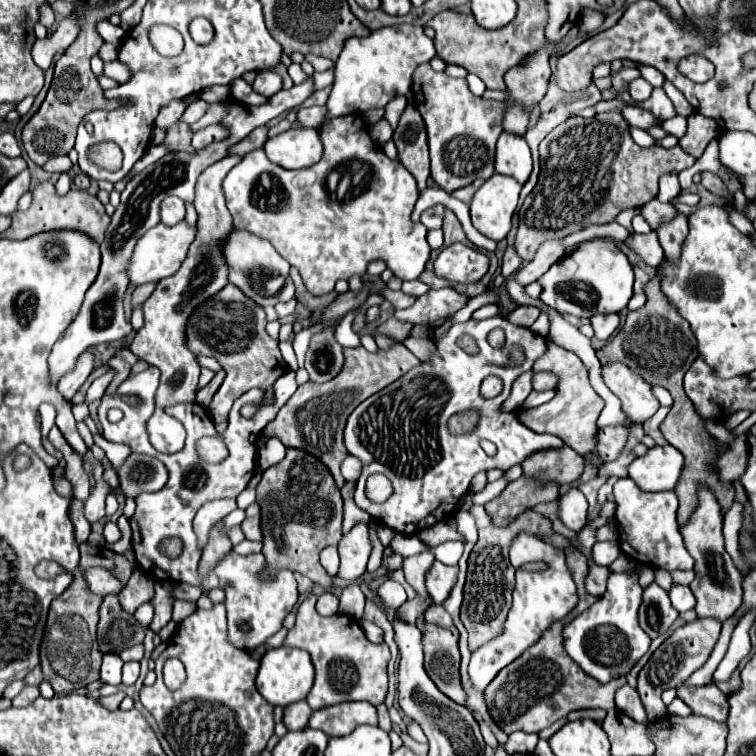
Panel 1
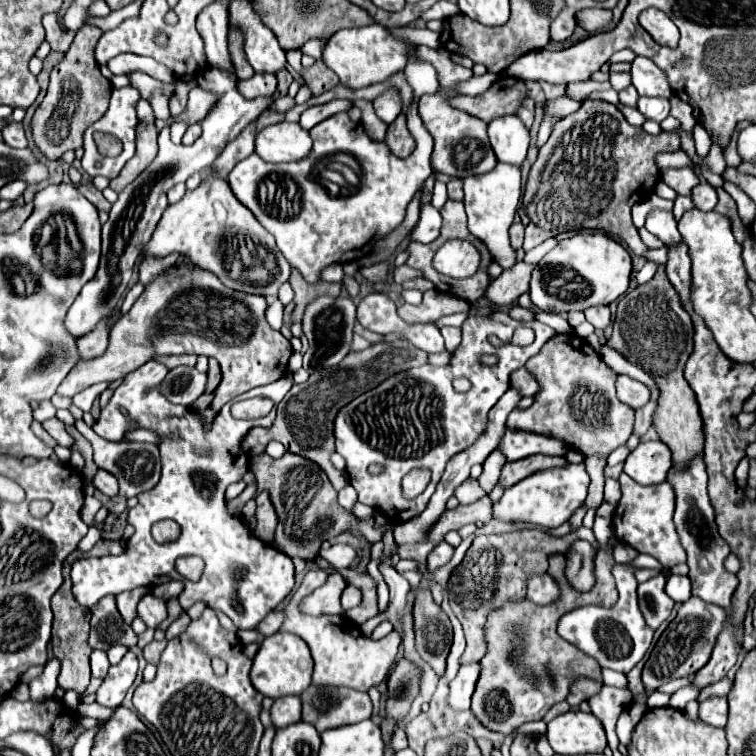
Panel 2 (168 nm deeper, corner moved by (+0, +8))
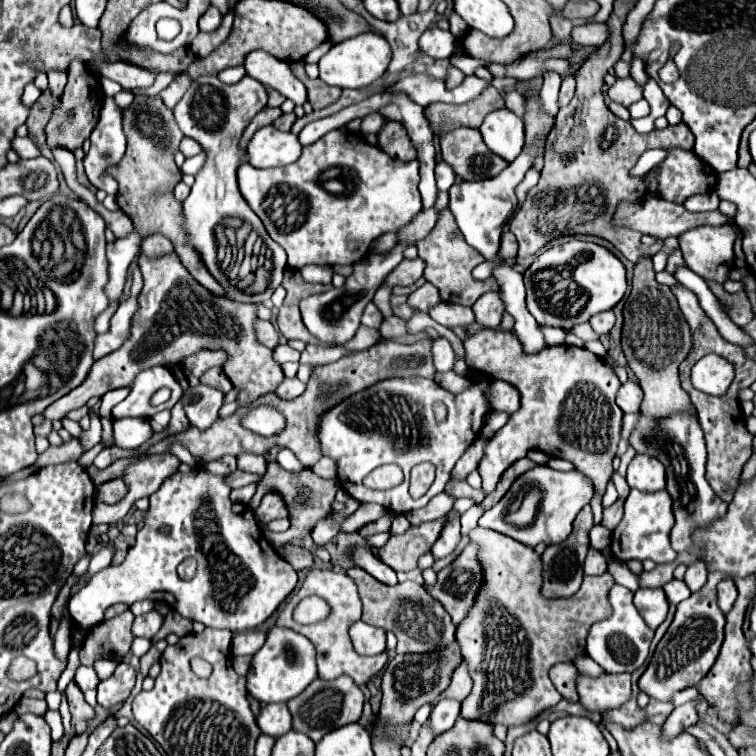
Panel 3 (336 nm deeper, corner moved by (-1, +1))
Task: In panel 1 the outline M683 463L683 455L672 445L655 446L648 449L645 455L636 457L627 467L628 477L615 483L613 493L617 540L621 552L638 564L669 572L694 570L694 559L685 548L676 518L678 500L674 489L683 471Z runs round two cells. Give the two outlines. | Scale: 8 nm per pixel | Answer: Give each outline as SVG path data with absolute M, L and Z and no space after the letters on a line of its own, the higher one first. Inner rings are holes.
M670 444L648 449L627 467L629 477L645 492L674 490L683 471L684 458Z
M630 477L616 481L613 488L616 510L614 518L618 526L618 542L621 552L636 563L652 568L694 570L694 559L685 548L680 535L676 514L677 494L674 490L645 492Z

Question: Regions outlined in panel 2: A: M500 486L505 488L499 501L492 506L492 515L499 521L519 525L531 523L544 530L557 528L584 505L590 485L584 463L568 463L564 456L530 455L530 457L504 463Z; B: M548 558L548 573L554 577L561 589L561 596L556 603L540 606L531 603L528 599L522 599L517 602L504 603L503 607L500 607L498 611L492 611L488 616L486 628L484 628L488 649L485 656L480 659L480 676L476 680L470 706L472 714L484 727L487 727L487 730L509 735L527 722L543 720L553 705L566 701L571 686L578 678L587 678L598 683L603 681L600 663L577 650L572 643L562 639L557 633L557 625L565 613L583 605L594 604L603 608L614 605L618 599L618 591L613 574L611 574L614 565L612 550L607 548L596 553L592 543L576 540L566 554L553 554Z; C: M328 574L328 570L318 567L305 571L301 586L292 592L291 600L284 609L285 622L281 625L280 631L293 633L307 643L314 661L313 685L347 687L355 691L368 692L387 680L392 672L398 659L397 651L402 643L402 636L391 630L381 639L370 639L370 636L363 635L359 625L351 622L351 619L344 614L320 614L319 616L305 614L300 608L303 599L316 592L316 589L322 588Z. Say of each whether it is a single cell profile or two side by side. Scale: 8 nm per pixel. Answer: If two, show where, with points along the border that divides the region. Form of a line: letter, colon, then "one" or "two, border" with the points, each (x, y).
A: two, border (568, 464), (535, 471), (505, 488)
B: two, border (596, 553), (594, 585), (586, 591), (577, 590), (567, 581), (563, 571), (565, 554)
C: one

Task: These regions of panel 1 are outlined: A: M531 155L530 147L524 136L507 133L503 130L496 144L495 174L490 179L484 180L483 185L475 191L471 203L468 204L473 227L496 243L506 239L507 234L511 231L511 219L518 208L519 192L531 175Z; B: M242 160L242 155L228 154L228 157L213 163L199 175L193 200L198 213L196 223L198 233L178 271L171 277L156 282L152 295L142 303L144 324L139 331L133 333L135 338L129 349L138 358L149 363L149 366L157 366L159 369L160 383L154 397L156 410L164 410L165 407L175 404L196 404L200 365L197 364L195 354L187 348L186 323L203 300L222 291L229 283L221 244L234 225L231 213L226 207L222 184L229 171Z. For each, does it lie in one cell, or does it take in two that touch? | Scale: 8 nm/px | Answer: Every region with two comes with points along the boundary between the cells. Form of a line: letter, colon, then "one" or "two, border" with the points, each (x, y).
A: two, border (495, 172), (510, 175), (521, 185)
B: one

